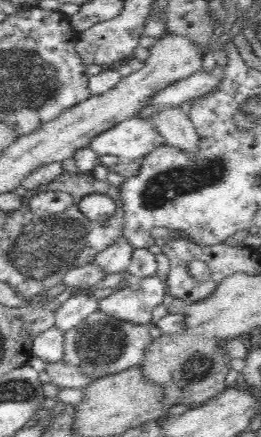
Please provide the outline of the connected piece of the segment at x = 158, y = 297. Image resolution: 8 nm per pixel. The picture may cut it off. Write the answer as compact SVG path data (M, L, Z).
M146 277L143 280L133 280L131 286L125 287L107 298L99 300L98 310L105 315L117 320L137 324L139 326L151 326L153 322L153 310L163 303L165 296L165 287L159 277Z

